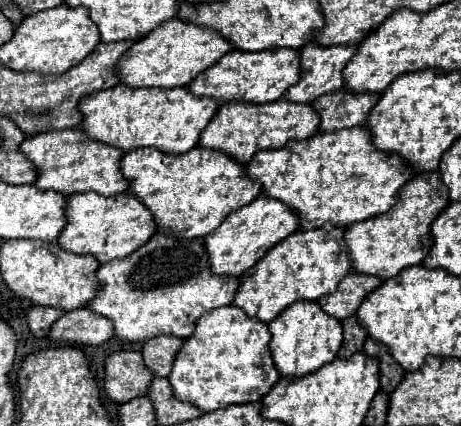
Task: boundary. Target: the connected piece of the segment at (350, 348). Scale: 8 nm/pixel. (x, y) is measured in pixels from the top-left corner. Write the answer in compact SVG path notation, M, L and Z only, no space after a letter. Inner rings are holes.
M351 316L347 318L343 324L343 344L337 352L337 358L341 360L347 360L351 358L355 352L361 352L363 350L363 342L365 342L365 330L357 324L357 318Z

